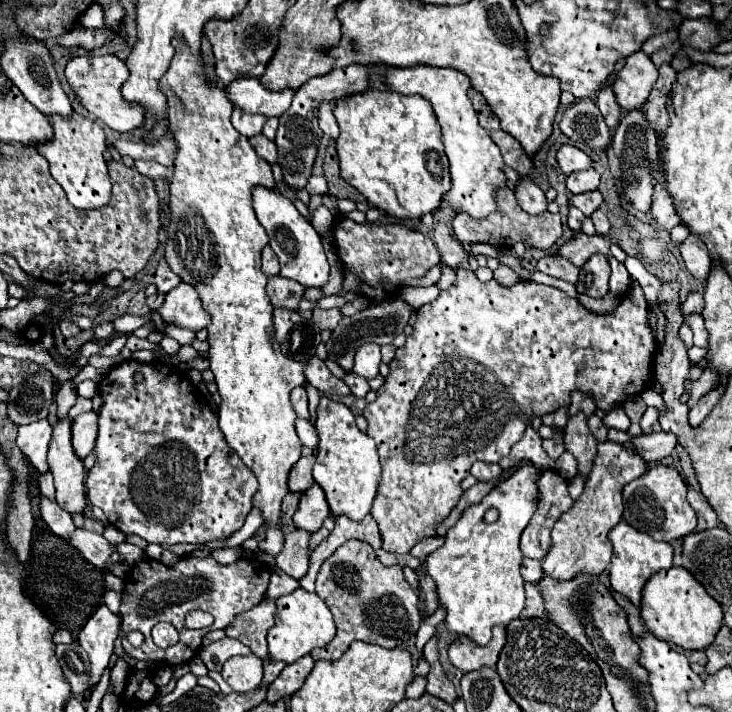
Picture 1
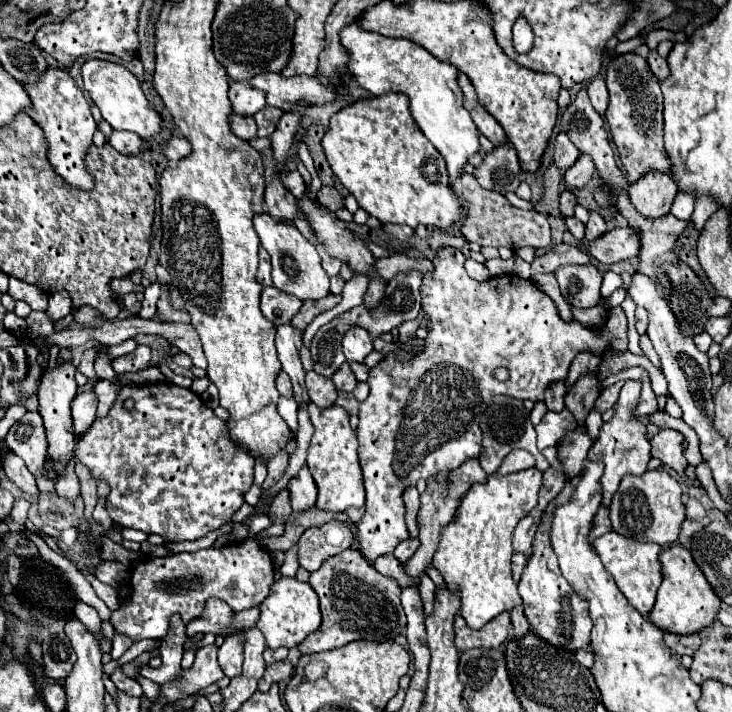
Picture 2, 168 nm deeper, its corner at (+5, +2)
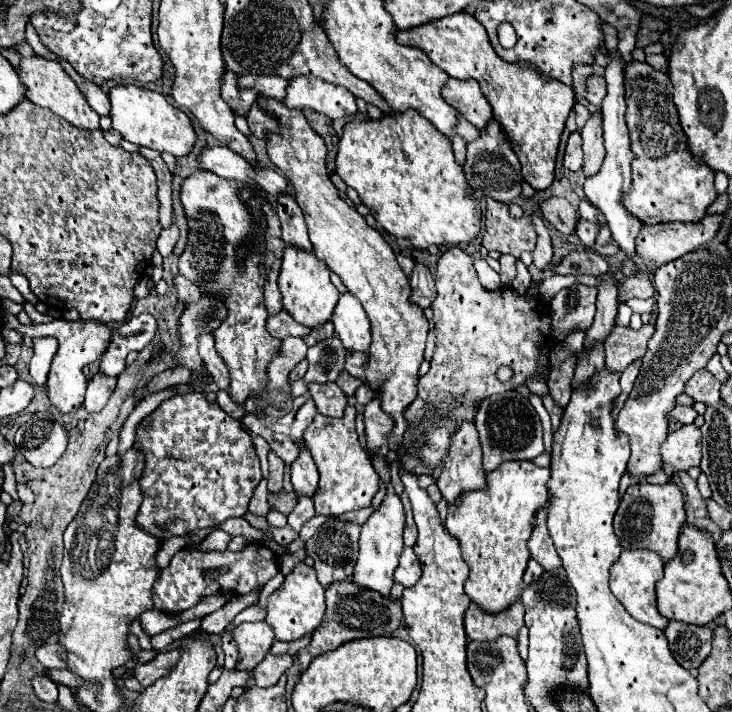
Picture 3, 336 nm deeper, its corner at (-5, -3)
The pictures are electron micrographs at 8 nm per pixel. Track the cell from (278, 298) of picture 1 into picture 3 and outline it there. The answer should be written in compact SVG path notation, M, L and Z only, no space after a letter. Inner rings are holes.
M280 310L272 316L268 316L266 328L274 338L280 338L280 340L288 338L288 336L304 336L310 332L308 326L300 326L286 310Z

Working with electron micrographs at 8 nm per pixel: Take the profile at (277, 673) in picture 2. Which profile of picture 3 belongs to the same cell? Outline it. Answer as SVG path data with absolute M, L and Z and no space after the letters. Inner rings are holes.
M268 654L264 658L264 662L260 662L256 666L256 670L252 670L252 678L254 678L256 686L270 688L270 686L274 686L280 680L282 674L286 674L292 668L292 664L294 664L294 660L288 654L286 656Z

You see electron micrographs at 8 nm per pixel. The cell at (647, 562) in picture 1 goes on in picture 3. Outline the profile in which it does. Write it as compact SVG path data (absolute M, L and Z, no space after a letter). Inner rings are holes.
M622 550L620 558L610 568L610 588L624 608L640 622L664 630L668 620L656 610L656 582L662 578L664 560L650 550Z

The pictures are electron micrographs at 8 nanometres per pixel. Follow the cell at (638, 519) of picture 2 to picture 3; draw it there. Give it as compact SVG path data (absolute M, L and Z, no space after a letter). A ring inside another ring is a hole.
M638 482L634 486L628 486L620 508L614 516L614 530L622 544L622 548L646 548L654 550L662 556L664 562L668 562L678 552L678 538L680 530L686 524L686 510L684 510L684 494L682 490L666 482L662 486L654 486L648 482Z

